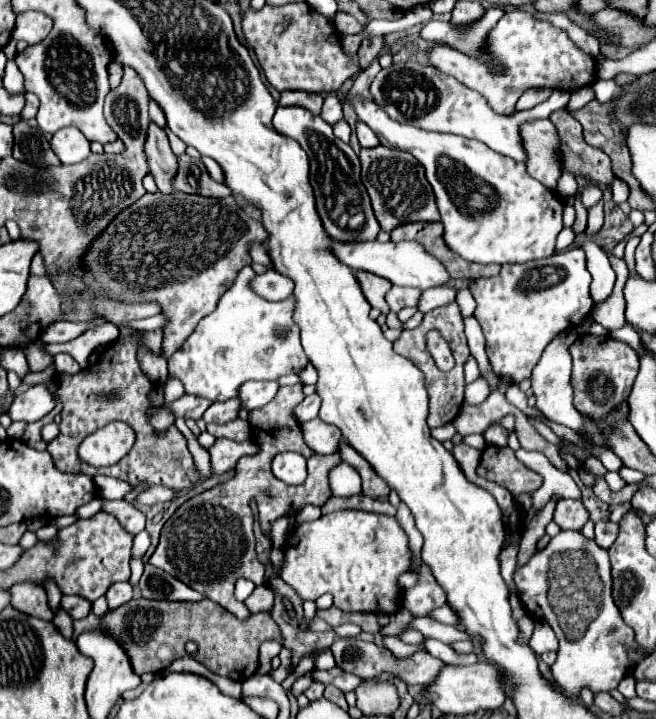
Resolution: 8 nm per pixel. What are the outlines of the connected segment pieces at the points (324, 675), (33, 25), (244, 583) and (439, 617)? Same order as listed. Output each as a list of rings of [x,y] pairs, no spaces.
[[[337,666],[331,670],[315,670],[313,680],[323,682],[323,684],[333,684],[341,692],[353,692],[363,682],[363,678],[357,678],[355,674],[347,674],[347,672],[339,670]]]
[[[23,12],[17,16],[17,24],[13,30],[15,40],[25,40],[29,44],[39,44],[51,32],[51,18],[43,12]]]
[[[241,578],[241,580],[235,584],[235,598],[243,602],[243,600],[253,592],[253,588],[255,588],[255,584],[253,584],[251,580],[243,580],[243,578]]]
[[[447,603],[439,606],[439,608],[435,608],[435,610],[431,610],[427,616],[437,620],[437,622],[441,622],[441,624],[457,625],[459,622],[457,614]]]

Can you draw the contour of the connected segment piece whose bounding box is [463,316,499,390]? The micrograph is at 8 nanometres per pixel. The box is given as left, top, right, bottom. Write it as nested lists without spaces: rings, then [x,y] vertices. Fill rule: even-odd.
[[[469,316],[469,318],[463,318],[465,322],[465,336],[467,336],[467,342],[469,342],[469,348],[471,348],[471,356],[477,360],[477,366],[481,370],[481,378],[487,380],[487,384],[491,386],[491,390],[497,390],[499,388],[499,376],[491,370],[491,364],[489,364],[489,358],[485,354],[485,338],[483,338],[483,330],[477,322],[475,316]]]

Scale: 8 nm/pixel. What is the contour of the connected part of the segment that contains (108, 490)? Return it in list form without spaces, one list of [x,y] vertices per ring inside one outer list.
[[[96,475],[93,478],[95,485],[101,491],[101,495],[107,499],[122,499],[127,492],[132,490],[131,486],[117,478]]]

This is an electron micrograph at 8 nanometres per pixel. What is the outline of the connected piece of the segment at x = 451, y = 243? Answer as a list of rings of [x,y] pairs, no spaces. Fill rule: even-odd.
[[[355,96],[351,98],[351,106],[355,108],[355,114],[359,116],[359,120],[369,124],[369,128],[377,134],[383,146],[399,148],[409,154],[415,154],[415,158],[423,164],[427,172],[427,180],[433,186],[437,208],[441,212],[441,222],[445,226],[445,244],[455,254],[459,254],[469,262],[479,262],[479,264],[491,264],[491,262],[507,264],[507,262],[529,262],[537,258],[547,258],[555,252],[555,238],[563,228],[561,216],[563,216],[565,202],[557,192],[547,190],[539,180],[531,178],[523,164],[493,152],[489,146],[485,146],[479,140],[471,140],[455,134],[429,132],[409,124],[395,122],[373,100]],[[443,158],[451,160],[453,172],[457,172],[457,168],[463,168],[473,178],[493,186],[497,194],[497,204],[491,212],[477,212],[477,214],[459,212],[445,184]]]

